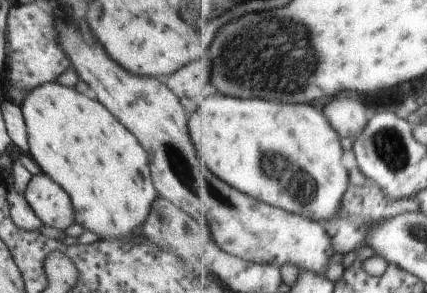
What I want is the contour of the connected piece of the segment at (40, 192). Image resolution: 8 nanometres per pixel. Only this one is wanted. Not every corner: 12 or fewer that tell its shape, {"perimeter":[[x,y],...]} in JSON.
{"perimeter":[[31,175],[24,195],[43,224],[76,223],[69,195],[49,175]]}

